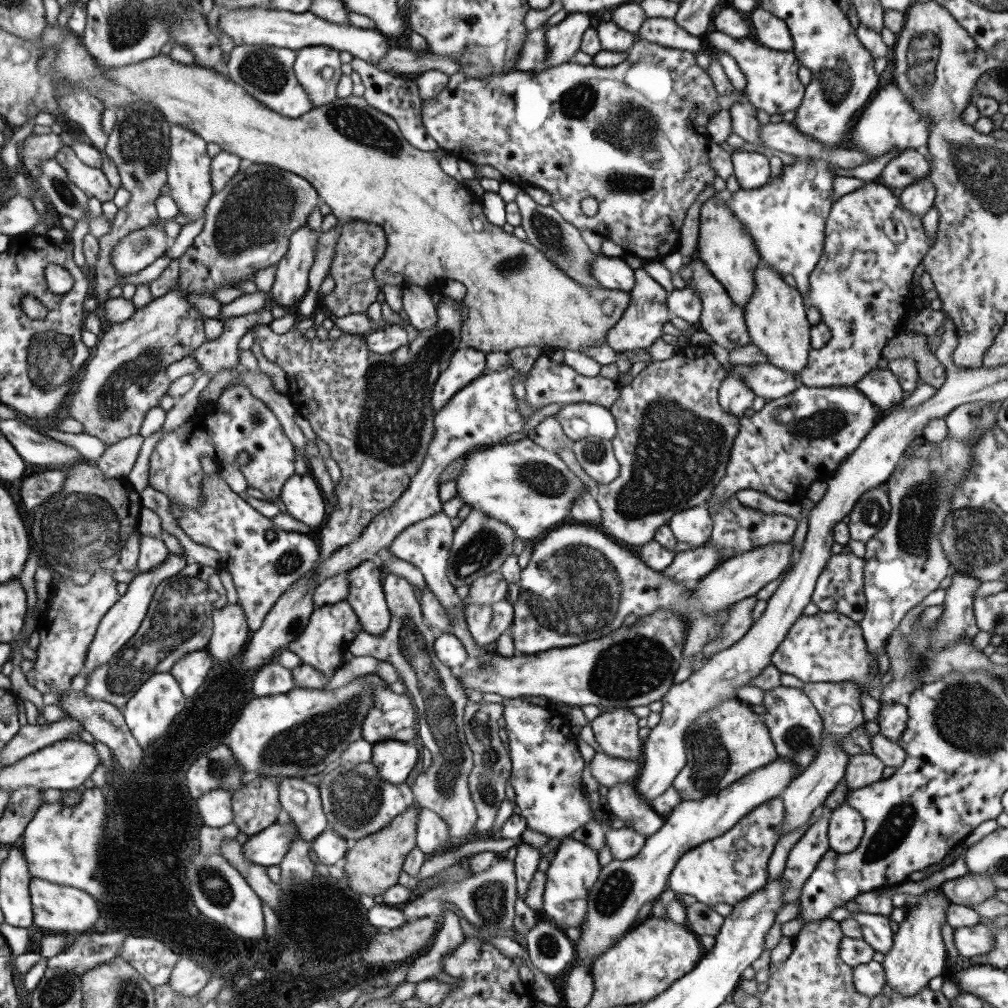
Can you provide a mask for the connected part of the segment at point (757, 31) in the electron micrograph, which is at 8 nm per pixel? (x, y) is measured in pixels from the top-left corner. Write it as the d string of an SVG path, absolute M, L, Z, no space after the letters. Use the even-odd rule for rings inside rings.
M757 8L750 11L749 24L751 26L751 37L765 48L792 52L793 41L786 24L775 18L767 10Z

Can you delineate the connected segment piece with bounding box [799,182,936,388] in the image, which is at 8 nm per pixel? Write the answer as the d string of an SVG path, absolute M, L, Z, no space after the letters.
M876 182L863 183L862 187L859 187L846 195L837 197L834 199L830 206L830 212L828 218L825 220L824 225L824 242L823 252L815 264L815 268L809 273L809 290L804 295L804 304L806 307L814 306L819 314L820 321L829 327L830 338L818 349L809 349L807 351L806 364L799 371L800 384L808 387L828 387L828 386L854 386L859 382L867 372L873 369L878 369L877 362L881 359L881 350L887 344L889 338L895 336L899 331L899 327L906 321L906 314L908 313L908 303L911 297L911 276L913 270L917 267L917 264L921 262L921 259L925 256L927 249L933 245L933 240L936 237L933 236L931 240L925 233L923 233L922 226L920 224L920 218L911 215L909 212L903 211L901 204L899 204L899 198L891 194L891 189L883 184Z

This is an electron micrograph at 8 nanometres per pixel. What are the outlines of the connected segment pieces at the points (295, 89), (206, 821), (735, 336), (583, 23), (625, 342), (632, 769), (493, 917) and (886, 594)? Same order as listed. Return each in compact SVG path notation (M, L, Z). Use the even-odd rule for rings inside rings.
M267 44L234 46L227 58L227 78L237 84L248 96L258 100L269 111L284 118L295 119L312 109L310 100L295 79L292 63L295 50L277 48Z
M221 789L209 790L195 798L202 824L210 827L222 827L233 819L231 792Z
M684 259L679 268L679 274L686 286L691 286L697 292L697 296L701 298L701 314L697 323L698 326L701 326L703 332L709 334L711 342L727 350L749 343L750 338L743 318L742 308L733 303L723 285L711 275L701 259L689 259L689 261Z
M568 13L562 21L545 29L547 53L541 68L531 71L545 70L571 61L579 50L581 36L589 28L589 24L589 13Z
M645 269L634 270L634 285L629 291L629 303L623 309L619 320L605 334L605 344L615 352L631 352L647 349L662 336L662 326L670 318L666 305L667 291L653 280Z
M595 751L591 760L584 767L589 768L589 774L606 789L615 784L633 785L641 772L641 762L609 758L603 752L598 751Z
M510 854L498 856L489 868L473 873L463 880L441 885L424 892L413 901L408 901L401 907L404 918L429 917L434 922L443 916L441 903L453 904L460 914L473 926L490 932L509 928L513 922L513 902L517 900L515 873Z
M978 400L978 401L973 401L973 402L968 402L965 404L960 404L959 407L955 407L951 412L949 412L949 414L946 414L943 418L943 420L941 421L945 426L947 426L947 433L945 433L945 437L943 437L943 440L939 441L938 443L935 443L935 446L937 446L937 450L939 450L939 455L937 455L937 457L933 457L933 459L929 460L929 462L924 462L923 459L921 460L911 460L909 461L909 463L907 463L907 465L905 465L905 463L903 462L899 462L896 467L893 469L893 472L888 476L888 479L885 482L886 485L886 491L887 491L887 496L888 496L888 500L889 500L889 504L890 504L890 513L888 516L888 519L886 520L886 523L881 527L881 529L879 529L879 531L877 531L875 533L875 535L871 536L871 538L869 538L869 540L864 543L865 546L865 551L864 551L864 556L862 558L862 560L864 561L863 564L863 591L864 591L864 598L866 599L866 605L865 605L865 612L860 620L859 627L860 630L862 631L862 638L863 641L865 642L866 646L867 646L867 652L869 652L869 654L871 654L871 658L873 658L873 660L878 662L878 667L879 667L879 662L882 659L881 654L879 654L879 650L881 650L881 648L885 647L887 645L889 636L896 630L897 626L899 625L899 622L901 621L901 619L903 618L903 615L905 613L907 613L909 610L911 610L911 608L915 607L917 604L919 604L930 592L933 592L934 590L936 590L939 587L939 582L941 582L941 580L943 580L943 578L945 578L946 576L951 574L951 565L950 562L948 560L948 557L945 555L945 551L943 551L943 547L941 547L941 541L939 541L939 534L941 534L941 528L943 528L943 522L945 522L945 516L947 516L947 514L949 514L949 512L951 512L951 498L953 498L953 490L955 490L955 488L957 488L957 486L959 486L959 484L961 484L961 482L963 482L963 478L965 478L965 476L967 476L967 472L969 472L969 468L971 468L971 448L973 448L973 444L975 444L975 441L967 444L965 443L965 439L963 438L969 438L969 436L975 436L975 434L979 434L979 437L981 436L981 434L983 434L983 432L985 432L985 430L989 430L989 428L991 428L991 426L993 426L993 424L995 424L995 422L997 421L997 418L995 418L995 410L993 410L993 408L991 408L991 403L984 401L984 400Z

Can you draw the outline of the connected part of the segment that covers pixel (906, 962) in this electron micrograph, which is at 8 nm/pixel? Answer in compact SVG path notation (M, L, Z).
M934 888L919 895L915 905L906 908L906 915L898 924L893 935L891 948L883 955L885 990L897 991L901 995L913 995L933 976L943 976L945 972L946 952L941 939L941 926L945 924L945 908L949 900Z

